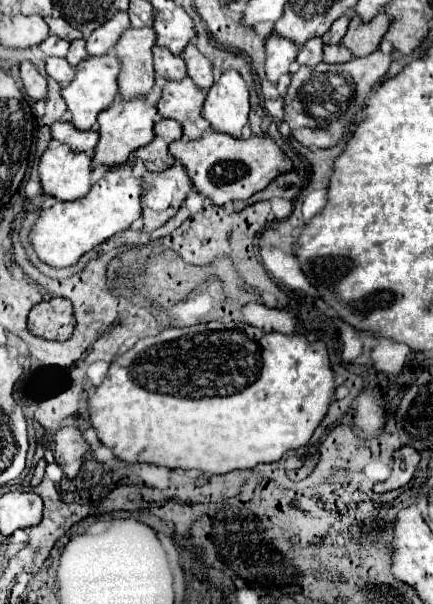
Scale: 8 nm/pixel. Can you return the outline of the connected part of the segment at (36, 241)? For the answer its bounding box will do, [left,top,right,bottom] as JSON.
[30,163,144,267]

